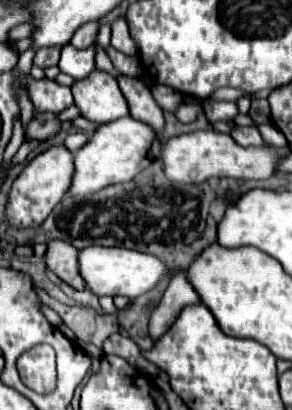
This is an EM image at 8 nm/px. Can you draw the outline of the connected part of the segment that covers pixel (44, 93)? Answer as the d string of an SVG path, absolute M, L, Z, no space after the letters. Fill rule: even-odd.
M27 77L27 89L29 89L31 101L35 105L35 111L59 113L75 103L69 87L49 81L49 79L35 81L33 77Z

